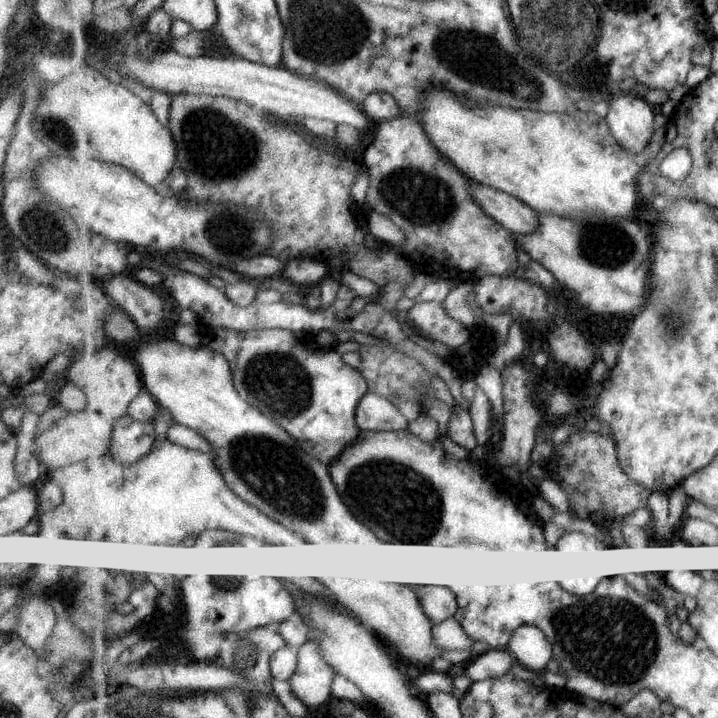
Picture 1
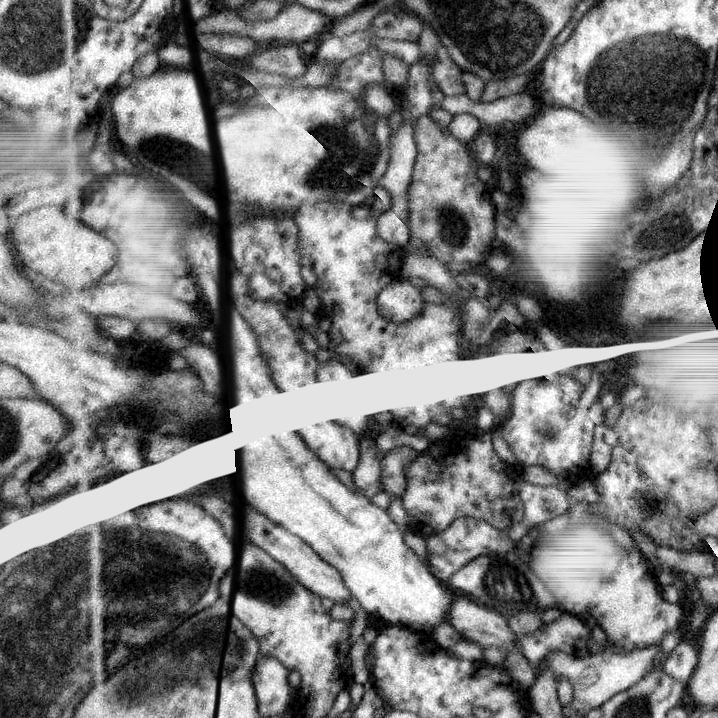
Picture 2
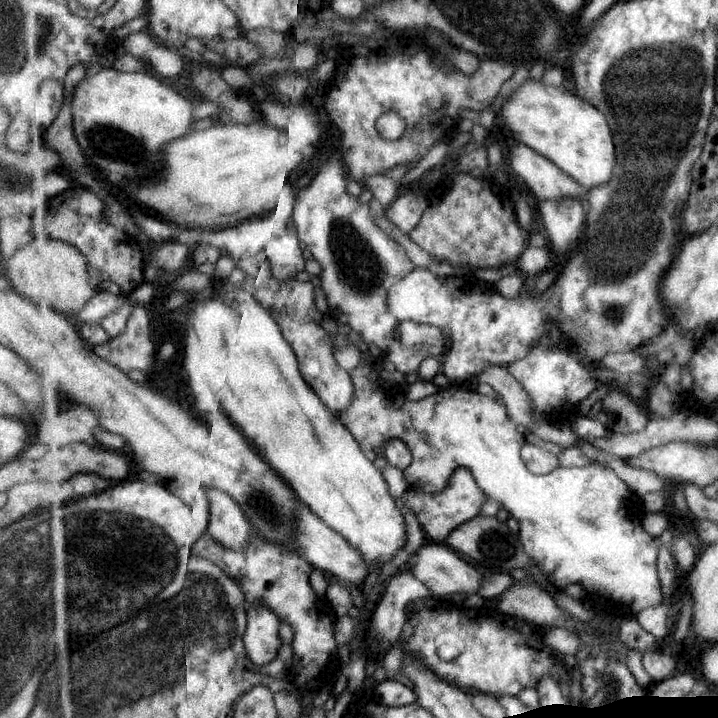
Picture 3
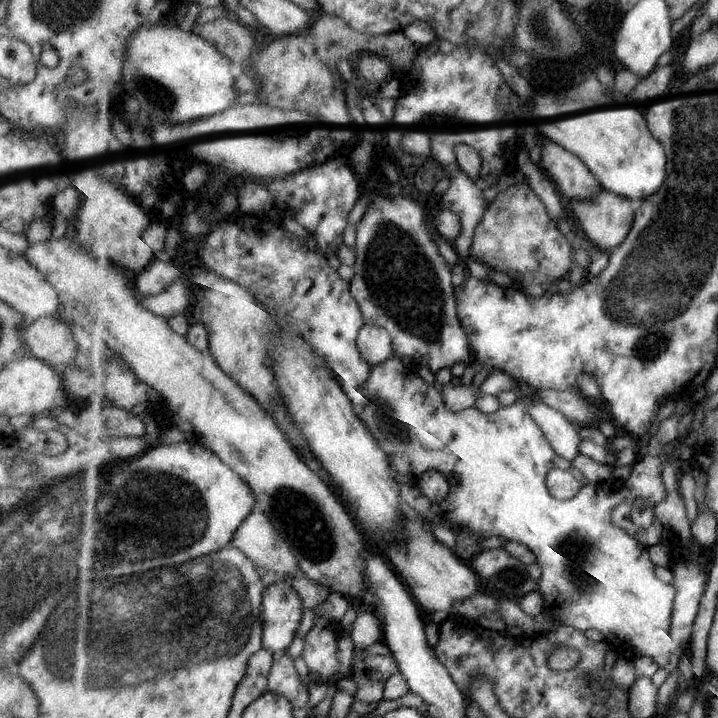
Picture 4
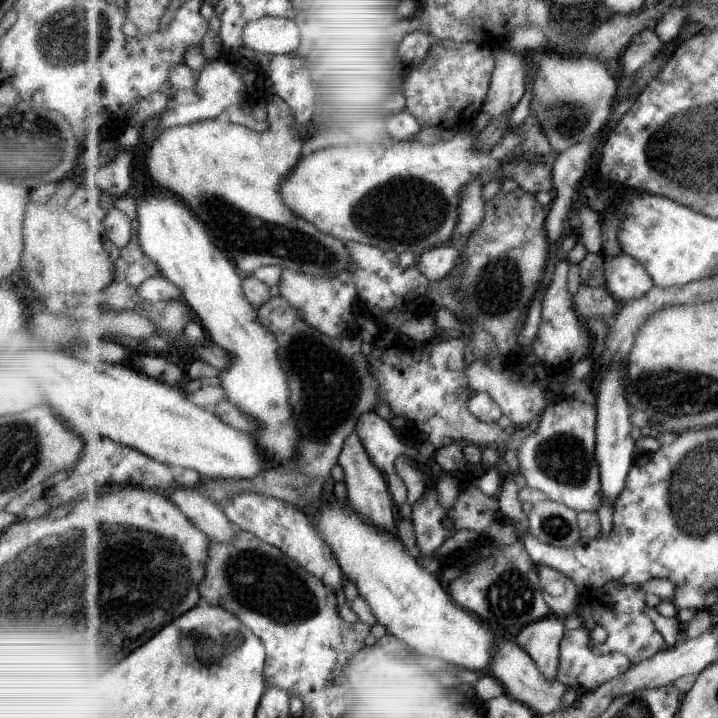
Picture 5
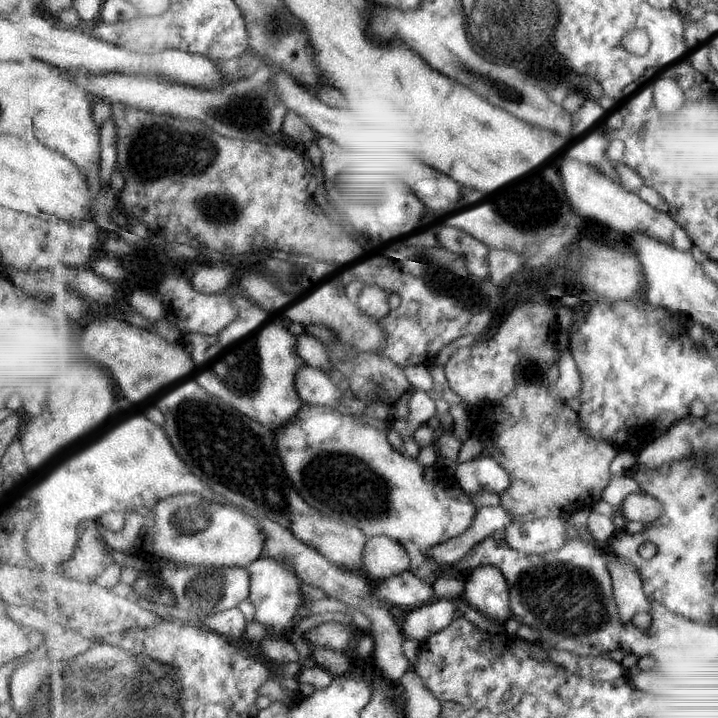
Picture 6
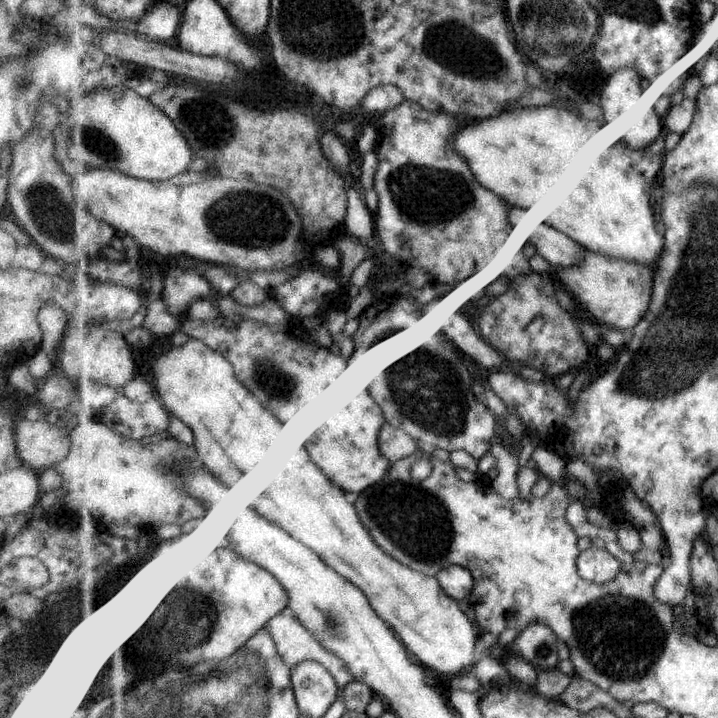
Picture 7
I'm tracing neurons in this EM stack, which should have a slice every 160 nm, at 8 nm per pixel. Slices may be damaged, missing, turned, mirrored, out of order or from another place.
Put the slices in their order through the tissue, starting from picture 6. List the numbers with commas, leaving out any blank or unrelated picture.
6, 1, 7, 4, 3, 2, 5

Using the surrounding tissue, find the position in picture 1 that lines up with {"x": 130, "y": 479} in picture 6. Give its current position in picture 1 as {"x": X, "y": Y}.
{"x": 180, "y": 509}

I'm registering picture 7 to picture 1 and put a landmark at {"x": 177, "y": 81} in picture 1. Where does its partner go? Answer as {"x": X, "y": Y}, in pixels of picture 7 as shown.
{"x": 174, "y": 77}

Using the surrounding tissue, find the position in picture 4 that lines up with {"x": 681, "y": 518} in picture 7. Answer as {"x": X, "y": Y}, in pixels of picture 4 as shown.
{"x": 654, "y": 446}

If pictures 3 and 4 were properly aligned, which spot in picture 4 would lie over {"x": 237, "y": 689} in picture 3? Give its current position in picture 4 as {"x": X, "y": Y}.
{"x": 244, "y": 690}

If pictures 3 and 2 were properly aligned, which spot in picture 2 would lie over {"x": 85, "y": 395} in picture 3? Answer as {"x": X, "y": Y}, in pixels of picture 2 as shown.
{"x": 117, "y": 383}

